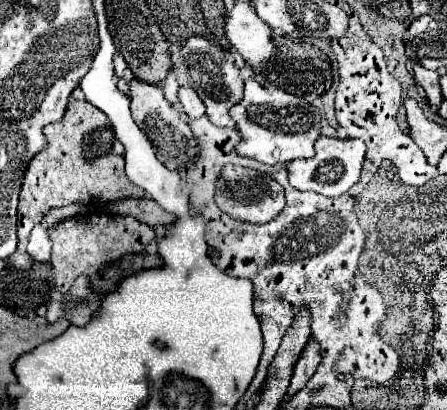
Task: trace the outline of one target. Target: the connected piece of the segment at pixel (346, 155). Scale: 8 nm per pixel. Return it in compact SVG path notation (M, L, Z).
M320 136L316 140L316 156L310 160L292 160L288 164L288 178L296 190L312 190L322 196L342 196L360 180L366 144L362 140L340 140Z

